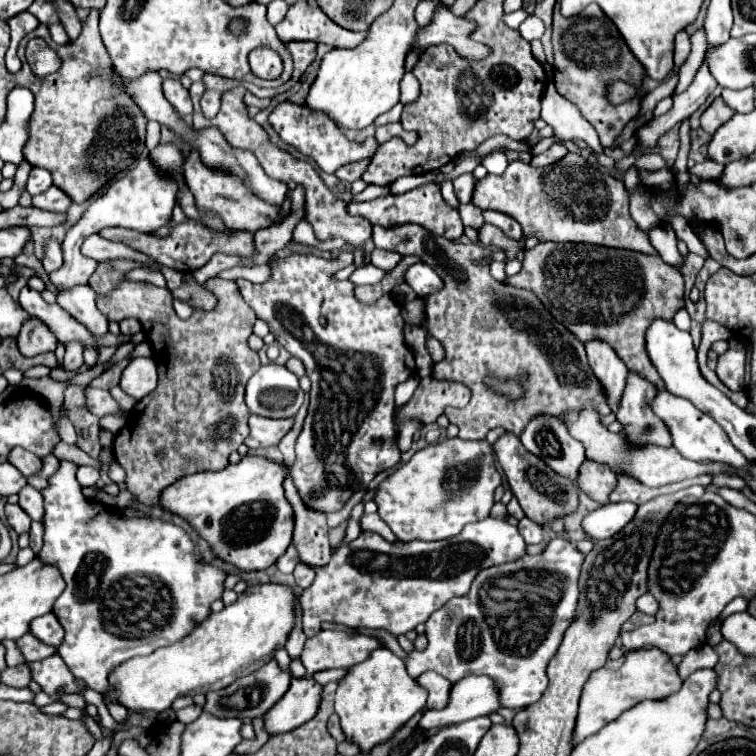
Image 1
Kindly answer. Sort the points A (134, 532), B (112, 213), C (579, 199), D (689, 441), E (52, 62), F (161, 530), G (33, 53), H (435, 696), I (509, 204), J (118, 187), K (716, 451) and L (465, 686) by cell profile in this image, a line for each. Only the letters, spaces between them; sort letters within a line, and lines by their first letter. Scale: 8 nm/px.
A F
B J
C I
D K
E G
H
L

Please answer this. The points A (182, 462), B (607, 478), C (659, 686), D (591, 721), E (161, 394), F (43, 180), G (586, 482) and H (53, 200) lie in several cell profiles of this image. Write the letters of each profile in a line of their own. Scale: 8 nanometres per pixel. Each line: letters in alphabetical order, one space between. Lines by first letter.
A E
B G
C D
F
H

